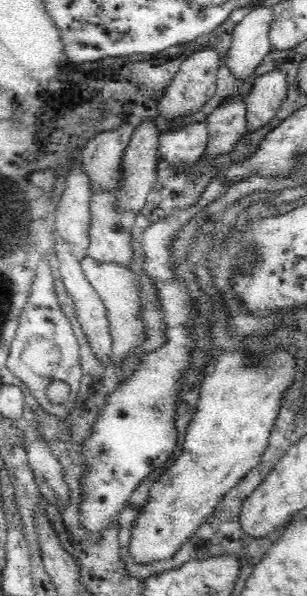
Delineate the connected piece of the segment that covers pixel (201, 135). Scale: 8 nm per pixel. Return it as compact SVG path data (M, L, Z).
M193 121L175 130L165 130L158 138L159 155L173 165L175 173L180 173L203 155L208 134L206 121Z

